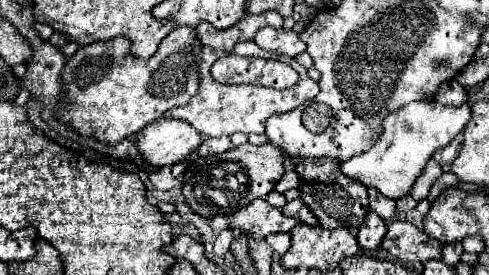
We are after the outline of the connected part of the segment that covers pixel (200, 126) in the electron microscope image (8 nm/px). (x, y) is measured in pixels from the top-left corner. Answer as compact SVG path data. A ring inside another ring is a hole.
M203 47L201 53L201 65L197 67L199 71L199 89L197 95L191 97L191 101L183 107L175 107L171 111L167 111L167 117L171 119L181 119L187 121L189 125L193 125L203 137L221 137L221 135L233 135L233 133L265 133L265 121L271 115L279 115L279 113L287 113L295 107L305 103L305 101L313 101L315 95L320 91L318 82L311 81L305 67L301 67L295 59L291 57L283 57L277 55L275 59L289 63L297 73L299 73L299 81L295 87L291 87L289 91L277 91L277 89L267 89L267 87L259 87L254 85L219 85L217 81L211 79L209 69L213 65L213 61L217 61L219 57L223 57L223 51L215 51L211 47Z

